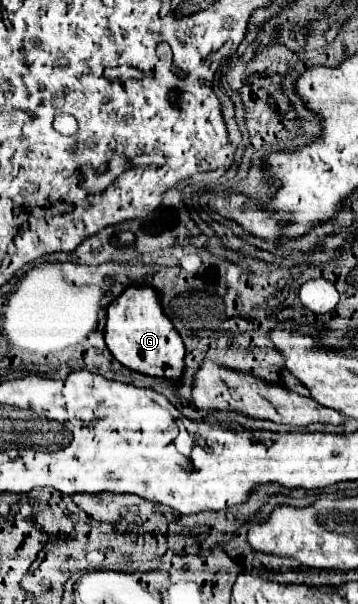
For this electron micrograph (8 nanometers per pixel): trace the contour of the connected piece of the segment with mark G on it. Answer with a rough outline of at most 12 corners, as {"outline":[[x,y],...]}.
{"outline":[[150,286],[108,306],[104,336],[122,366],[182,380],[186,348]]}

